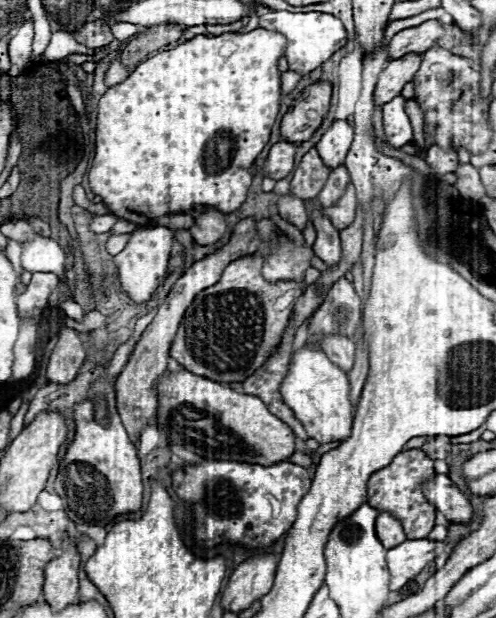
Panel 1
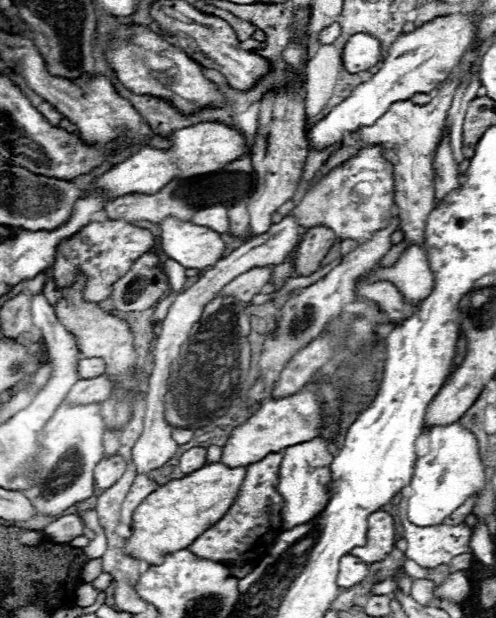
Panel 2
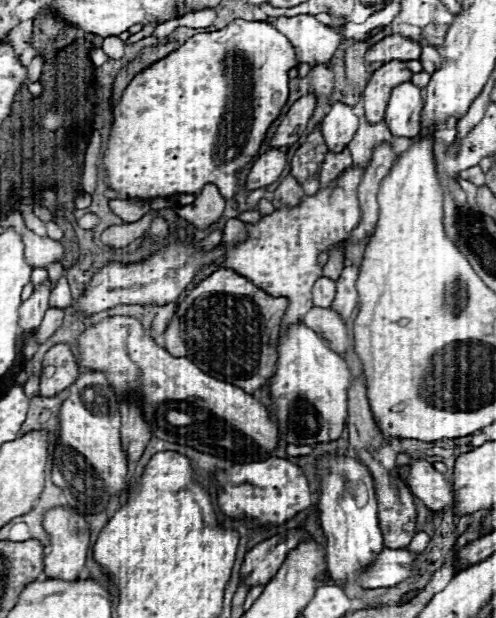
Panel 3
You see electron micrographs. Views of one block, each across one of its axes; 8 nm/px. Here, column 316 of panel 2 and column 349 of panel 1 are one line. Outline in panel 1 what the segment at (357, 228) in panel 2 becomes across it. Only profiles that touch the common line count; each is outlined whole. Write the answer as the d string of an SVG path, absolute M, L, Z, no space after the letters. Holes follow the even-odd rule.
M352 184L346 186L342 198L328 208L322 208L322 214L336 226L336 230L344 230L354 222L354 210L356 210L356 190Z

